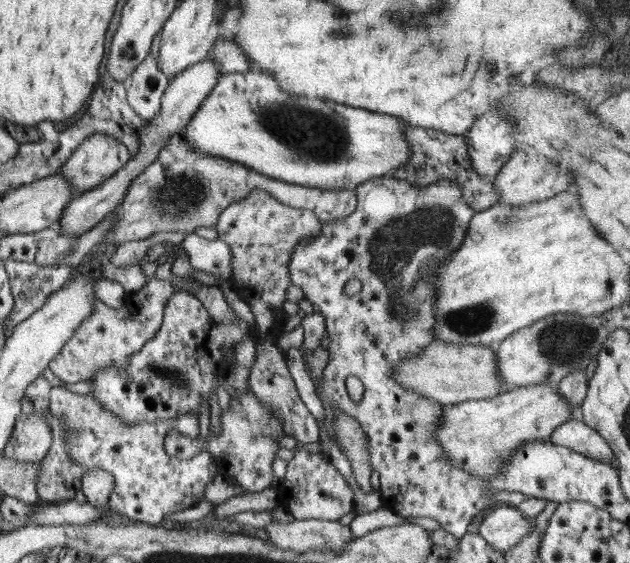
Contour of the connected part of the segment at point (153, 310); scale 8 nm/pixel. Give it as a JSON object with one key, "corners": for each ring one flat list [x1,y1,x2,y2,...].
{"corners":[[155,274,154,279,150,279,150,281,148,279,142,290,126,293,122,308,105,309,103,302,95,298,93,314,80,323,74,336,64,345,58,356,52,359,49,364,50,370,63,382,78,383,93,380,101,368,127,366,129,356,138,352,148,340,154,338,155,333,162,326,165,302,172,296,172,293,173,290,170,289,168,282,157,279]]}

